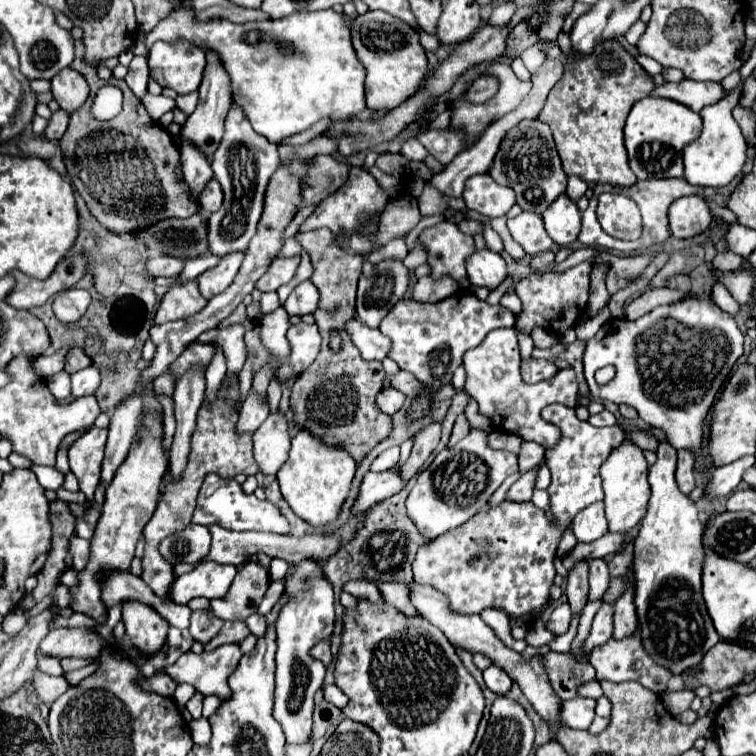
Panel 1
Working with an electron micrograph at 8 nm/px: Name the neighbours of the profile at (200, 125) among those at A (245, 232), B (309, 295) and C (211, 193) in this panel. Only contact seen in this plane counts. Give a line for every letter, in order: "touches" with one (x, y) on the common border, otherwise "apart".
A: touches (223, 133)
B: apart
C: apart

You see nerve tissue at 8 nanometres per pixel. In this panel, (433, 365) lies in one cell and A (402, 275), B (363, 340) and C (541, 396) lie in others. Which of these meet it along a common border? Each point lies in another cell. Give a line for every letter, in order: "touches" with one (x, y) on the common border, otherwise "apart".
A: touches (390, 309)
B: touches (389, 338)
C: touches (482, 340)

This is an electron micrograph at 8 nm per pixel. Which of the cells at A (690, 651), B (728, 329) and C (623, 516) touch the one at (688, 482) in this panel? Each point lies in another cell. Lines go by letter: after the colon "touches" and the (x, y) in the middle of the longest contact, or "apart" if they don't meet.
A: touches (675, 477)
B: touches (692, 455)
C: apart

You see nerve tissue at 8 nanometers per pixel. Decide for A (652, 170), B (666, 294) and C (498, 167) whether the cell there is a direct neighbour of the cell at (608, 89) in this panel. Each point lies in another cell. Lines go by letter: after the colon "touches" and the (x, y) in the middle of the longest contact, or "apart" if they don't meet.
A: touches (624, 142)
B: apart
C: touches (555, 145)

